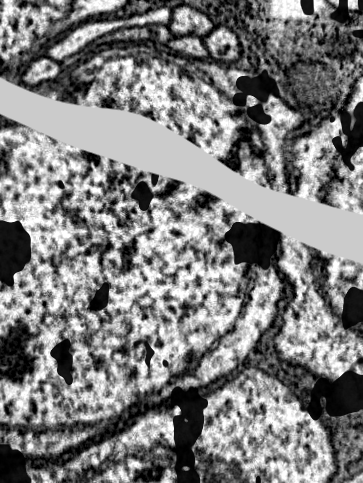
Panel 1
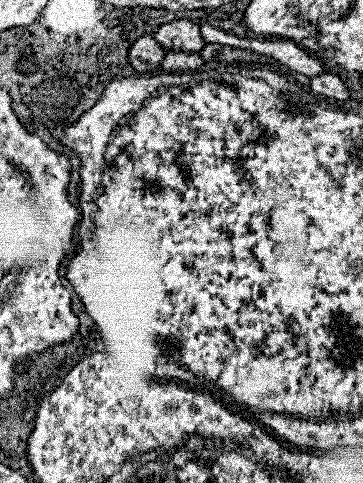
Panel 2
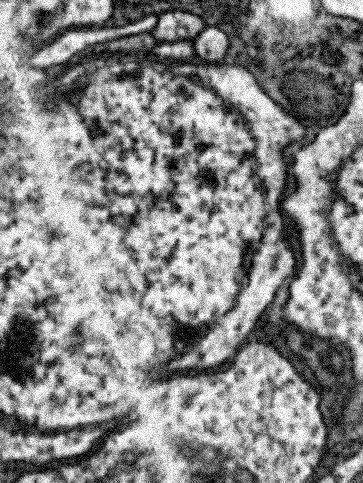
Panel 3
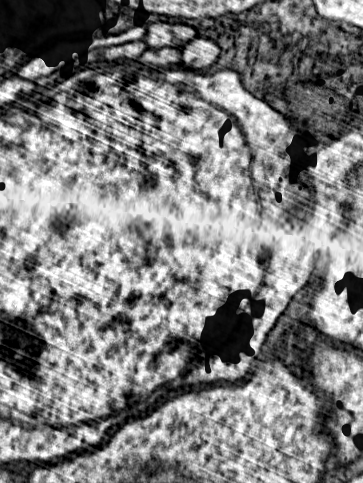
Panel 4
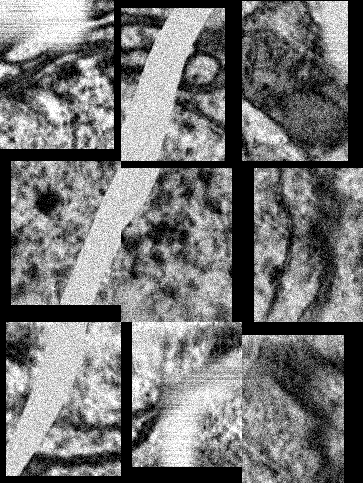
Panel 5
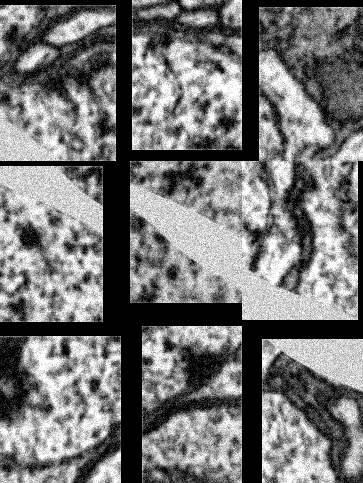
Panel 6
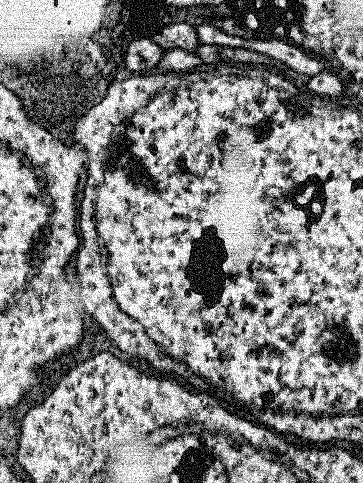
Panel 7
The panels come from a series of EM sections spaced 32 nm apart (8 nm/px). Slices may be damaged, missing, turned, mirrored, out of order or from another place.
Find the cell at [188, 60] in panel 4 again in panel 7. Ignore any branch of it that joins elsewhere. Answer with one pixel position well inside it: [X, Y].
[143, 54]

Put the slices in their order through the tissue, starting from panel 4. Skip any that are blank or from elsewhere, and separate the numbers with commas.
4, 5, 6, 3, 2, 1, 7

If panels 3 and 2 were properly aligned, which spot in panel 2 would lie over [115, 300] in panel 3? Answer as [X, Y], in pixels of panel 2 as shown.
[240, 309]

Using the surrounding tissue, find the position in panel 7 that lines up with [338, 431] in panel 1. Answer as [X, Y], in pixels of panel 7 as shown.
[19, 420]

